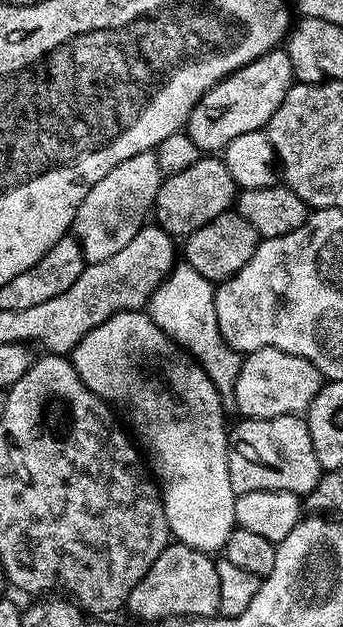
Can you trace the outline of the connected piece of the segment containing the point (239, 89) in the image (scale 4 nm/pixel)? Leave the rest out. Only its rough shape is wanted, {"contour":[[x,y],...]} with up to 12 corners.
{"contour":[[286,49],[201,96],[185,133],[222,152],[263,130],[296,81]]}

